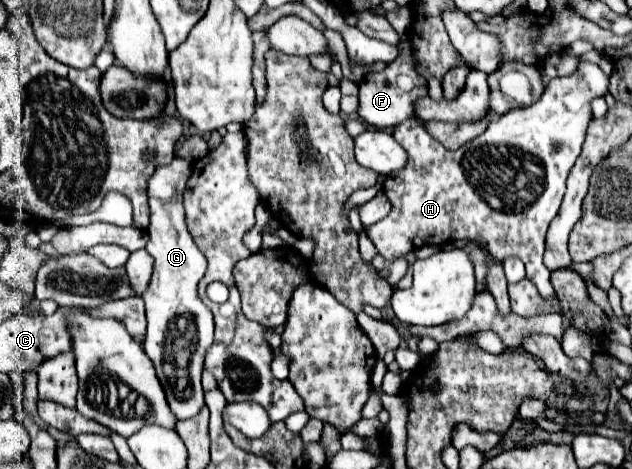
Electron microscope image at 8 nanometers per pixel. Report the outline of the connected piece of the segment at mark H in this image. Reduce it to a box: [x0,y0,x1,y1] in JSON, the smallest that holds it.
[368,63,608,303]

